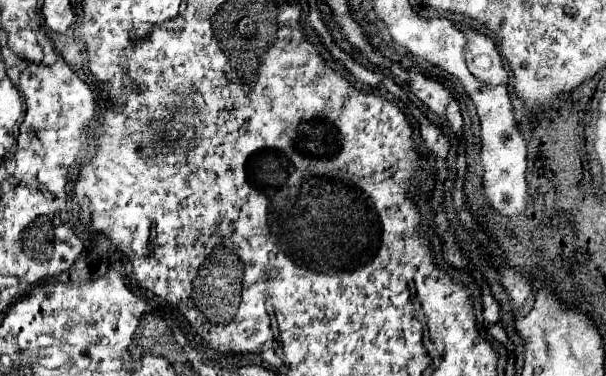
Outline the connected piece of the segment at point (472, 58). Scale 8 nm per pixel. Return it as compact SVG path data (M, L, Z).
M455 24L455 28L459 28L467 38L465 60L467 60L471 74L477 80L491 84L491 86L507 84L509 74L503 66L503 60L501 60L501 54L497 52L495 42L491 38L487 38L485 34L479 34L469 24Z

